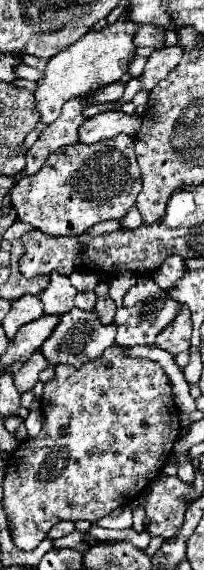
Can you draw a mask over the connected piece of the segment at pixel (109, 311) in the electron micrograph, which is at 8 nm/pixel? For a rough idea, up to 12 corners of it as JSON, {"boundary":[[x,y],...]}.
{"boundary":[[109,296],[97,300],[95,310],[101,322],[113,322],[117,306]]}

